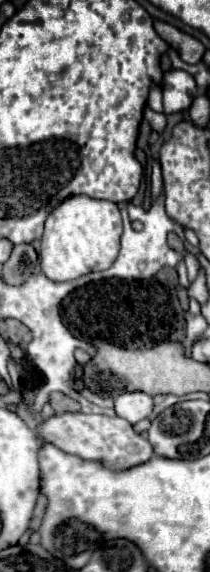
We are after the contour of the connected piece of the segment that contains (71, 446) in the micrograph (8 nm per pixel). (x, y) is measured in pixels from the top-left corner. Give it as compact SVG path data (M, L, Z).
M68 412L68 414L60 414L44 420L40 432L50 444L60 448L62 452L74 454L82 460L100 462L110 470L126 470L126 468L144 464L154 454L150 442L144 436L136 434L130 422L118 416L110 418L102 414L70 414Z

